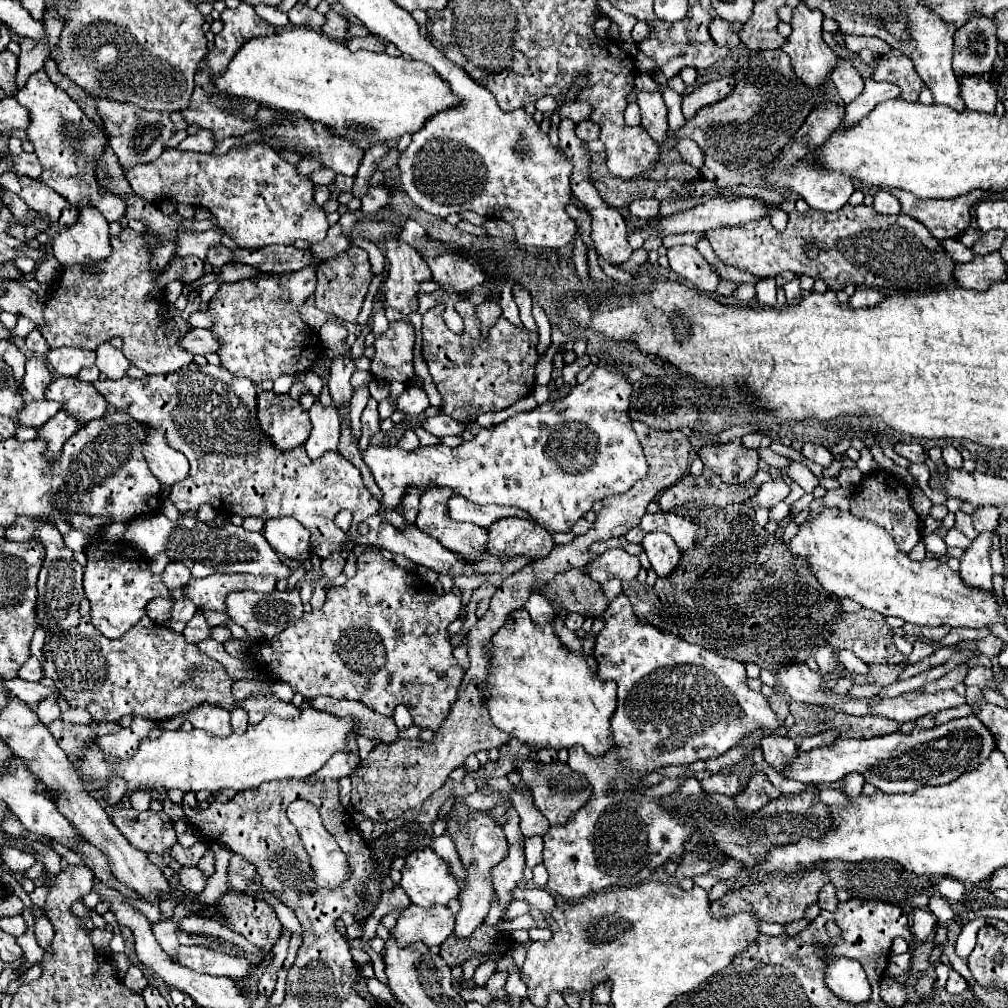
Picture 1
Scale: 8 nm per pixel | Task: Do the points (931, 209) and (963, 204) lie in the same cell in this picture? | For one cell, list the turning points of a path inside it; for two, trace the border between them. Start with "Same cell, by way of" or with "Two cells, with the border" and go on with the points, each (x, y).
Same cell, by way of (939, 214)

